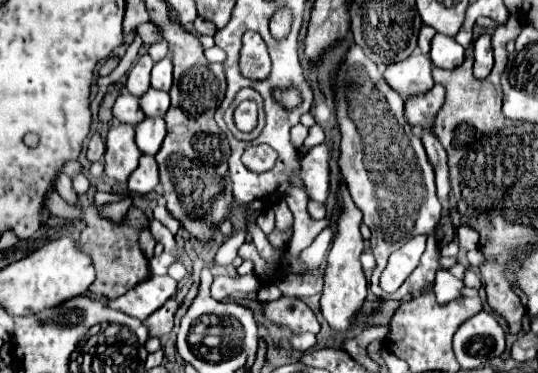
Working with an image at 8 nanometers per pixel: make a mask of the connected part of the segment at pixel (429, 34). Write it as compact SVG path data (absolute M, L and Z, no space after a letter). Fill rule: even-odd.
M423 25L421 27L421 33L419 33L419 49L421 49L423 55L429 53L429 43L431 43L431 39L433 39L435 33L437 31L433 27L429 27L429 25Z

